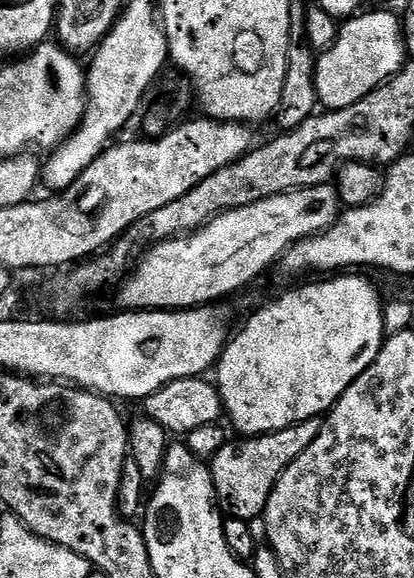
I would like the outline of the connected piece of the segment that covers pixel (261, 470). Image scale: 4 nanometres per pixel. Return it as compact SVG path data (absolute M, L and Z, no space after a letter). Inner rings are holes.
M321 417L309 418L271 434L246 436L238 440L242 442L230 440L220 447L209 459L208 465L218 497L218 508L223 515L248 523L253 523L254 518L261 519L266 512L268 496L272 496L272 488L276 488L288 464L292 464L292 460L296 460L296 456L300 456L312 440L316 440L322 424Z

